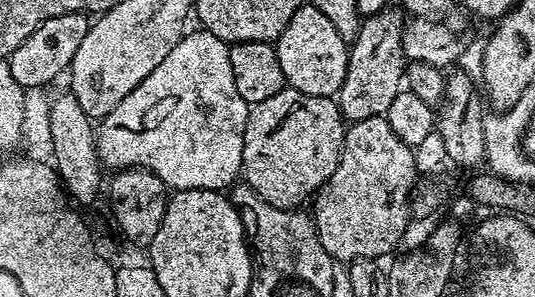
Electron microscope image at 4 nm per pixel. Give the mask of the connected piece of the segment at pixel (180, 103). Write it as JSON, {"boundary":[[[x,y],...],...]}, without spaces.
{"boundary":[[[204,28],[195,30],[195,33],[183,35],[164,61],[130,94],[124,95],[109,114],[101,118],[96,129],[96,146],[99,162],[107,170],[147,169],[159,177],[170,191],[226,191],[239,180],[250,106],[240,99],[240,91],[236,91],[236,79],[232,79],[230,45]]]}

